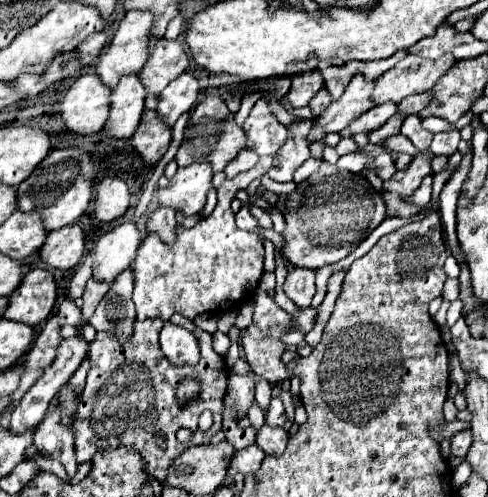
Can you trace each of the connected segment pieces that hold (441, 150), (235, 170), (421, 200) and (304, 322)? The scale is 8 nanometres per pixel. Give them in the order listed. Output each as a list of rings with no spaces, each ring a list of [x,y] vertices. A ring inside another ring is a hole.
[[[458,130],[440,132],[440,134],[434,134],[434,140],[432,140],[430,150],[434,154],[438,154],[438,156],[450,158],[458,150],[458,142],[460,142],[460,132]]]
[[[242,148],[242,152],[236,154],[234,160],[230,160],[230,164],[224,168],[224,172],[226,172],[228,178],[234,178],[236,174],[250,170],[250,168],[256,164],[256,160],[258,160],[258,158],[256,158],[256,154],[254,154],[252,150]]]
[[[428,175],[420,184],[420,188],[408,198],[408,202],[410,204],[414,204],[414,206],[420,206],[420,208],[424,208],[428,202],[430,202],[430,192],[432,192],[432,175]]]
[[[302,308],[298,312],[298,316],[294,316],[294,326],[300,328],[302,332],[308,332],[314,324],[314,316],[316,316],[316,310],[314,308]]]

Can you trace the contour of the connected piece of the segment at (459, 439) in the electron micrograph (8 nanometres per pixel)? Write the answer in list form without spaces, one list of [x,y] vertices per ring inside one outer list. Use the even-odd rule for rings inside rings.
[[[462,430],[462,432],[458,432],[452,438],[452,452],[454,452],[454,456],[464,458],[468,454],[470,446],[472,446],[472,432],[470,430]]]

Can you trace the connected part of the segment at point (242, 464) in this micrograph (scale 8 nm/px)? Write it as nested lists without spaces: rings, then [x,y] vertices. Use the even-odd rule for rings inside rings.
[[[248,446],[244,450],[238,450],[228,466],[228,478],[234,480],[236,474],[242,474],[242,476],[248,476],[248,474],[254,474],[258,472],[262,460],[264,460],[264,450],[258,448],[258,446]]]

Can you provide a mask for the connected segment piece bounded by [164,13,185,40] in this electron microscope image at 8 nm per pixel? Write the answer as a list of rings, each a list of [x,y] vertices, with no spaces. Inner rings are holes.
[[[179,13],[179,15],[177,15],[168,24],[164,37],[168,40],[176,39],[182,32],[184,22],[185,22],[184,16],[181,13]]]

